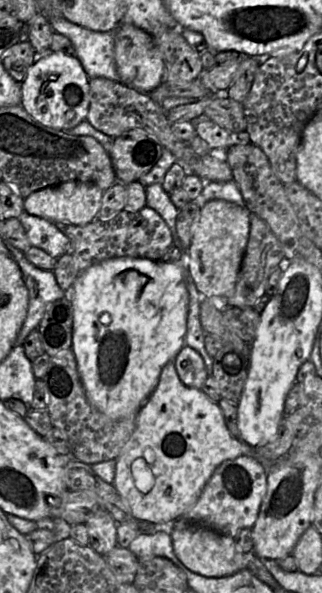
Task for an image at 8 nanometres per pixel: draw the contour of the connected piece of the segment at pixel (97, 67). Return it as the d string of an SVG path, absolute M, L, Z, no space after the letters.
M48 18L53 32L66 36L72 42L75 56L89 78L103 77L119 81L114 45L116 29L99 32L60 18Z

